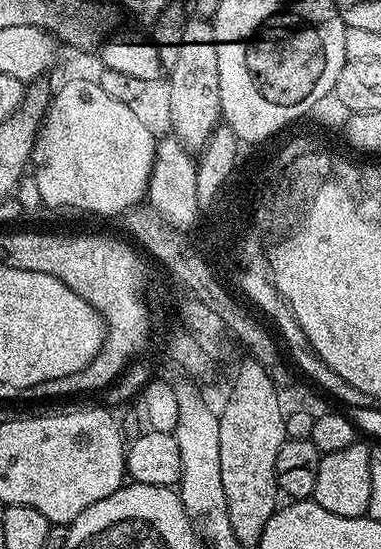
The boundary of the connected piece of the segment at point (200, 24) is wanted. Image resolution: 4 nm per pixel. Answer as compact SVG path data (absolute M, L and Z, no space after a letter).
M198 16L188 17L177 60L169 71L171 83L167 86L167 114L171 117L170 133L182 146L192 152L202 151L209 136L221 124L221 75L217 73L217 44L214 21Z

